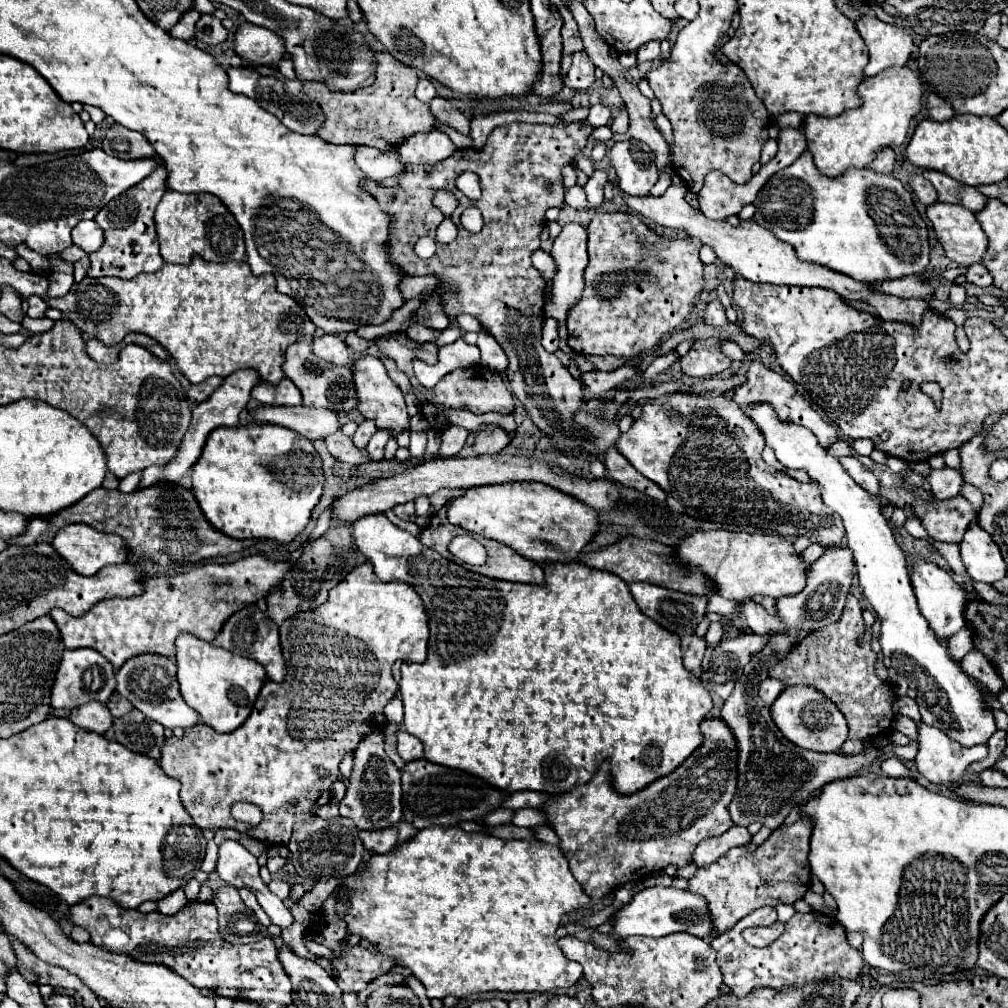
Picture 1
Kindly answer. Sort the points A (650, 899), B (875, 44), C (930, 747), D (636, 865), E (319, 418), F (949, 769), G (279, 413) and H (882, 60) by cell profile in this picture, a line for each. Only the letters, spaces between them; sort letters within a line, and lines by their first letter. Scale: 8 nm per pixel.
A
B H
C F
D
E G

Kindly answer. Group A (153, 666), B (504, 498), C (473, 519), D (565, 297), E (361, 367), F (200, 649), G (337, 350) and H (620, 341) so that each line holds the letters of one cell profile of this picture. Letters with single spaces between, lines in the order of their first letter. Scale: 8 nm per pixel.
A
B C
D
E
F
G
H

